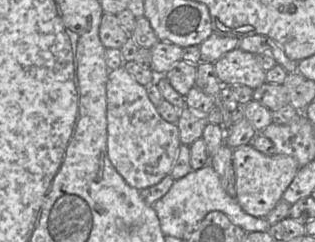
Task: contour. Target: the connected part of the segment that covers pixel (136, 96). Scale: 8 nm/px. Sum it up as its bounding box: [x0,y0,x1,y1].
[106,68,181,190]

